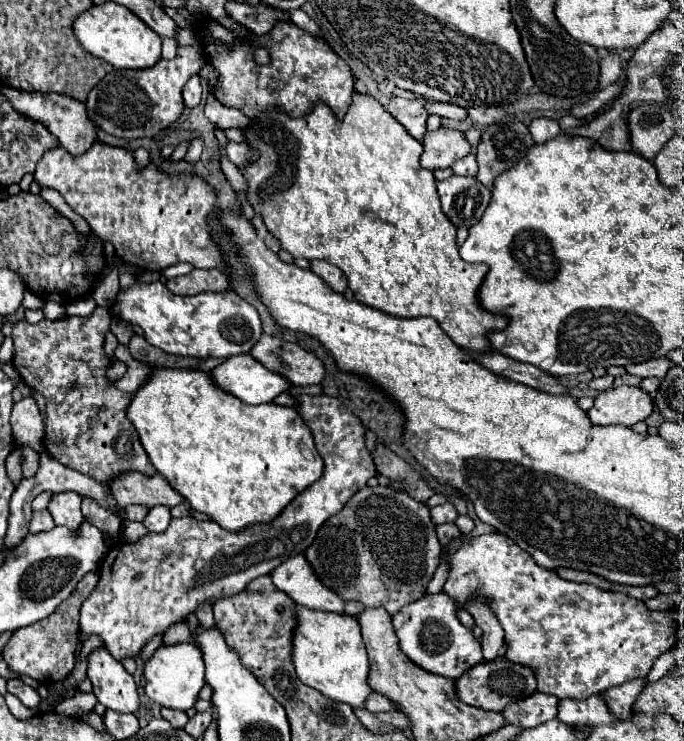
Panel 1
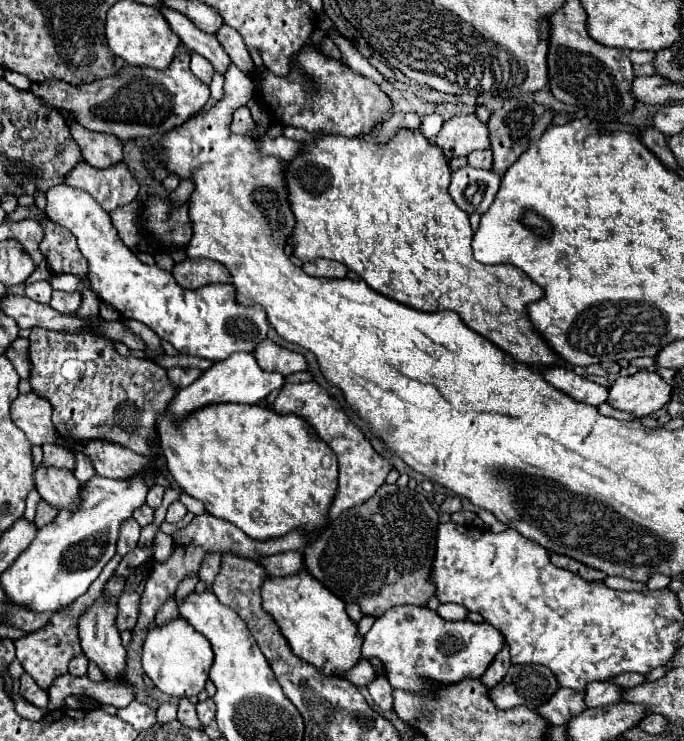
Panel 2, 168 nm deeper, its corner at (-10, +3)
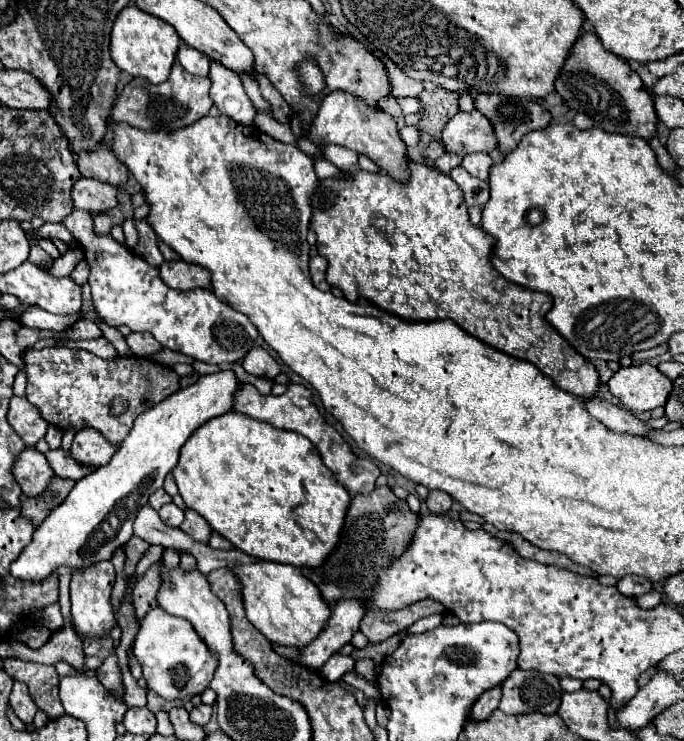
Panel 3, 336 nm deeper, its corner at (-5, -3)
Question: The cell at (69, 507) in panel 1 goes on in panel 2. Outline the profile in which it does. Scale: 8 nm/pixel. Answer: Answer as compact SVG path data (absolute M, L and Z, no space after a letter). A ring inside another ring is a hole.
M38 466L34 472L34 480L36 490L50 506L54 506L56 510L78 510L82 486L76 480L74 472Z

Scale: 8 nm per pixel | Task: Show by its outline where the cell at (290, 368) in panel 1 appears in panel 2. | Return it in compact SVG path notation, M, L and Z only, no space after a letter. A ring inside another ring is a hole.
M272 340L260 342L260 346L254 350L254 356L258 360L258 366L266 372L280 372L282 376L288 376L308 370L308 362L302 354L282 348Z

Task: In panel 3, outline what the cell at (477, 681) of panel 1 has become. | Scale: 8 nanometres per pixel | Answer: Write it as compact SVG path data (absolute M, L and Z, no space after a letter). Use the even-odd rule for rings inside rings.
M515 670L503 684L499 710L505 714L553 714L561 704L561 684L557 676L535 670Z

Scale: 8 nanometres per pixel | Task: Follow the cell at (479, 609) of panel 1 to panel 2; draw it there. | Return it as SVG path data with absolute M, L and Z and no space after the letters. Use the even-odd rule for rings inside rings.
M504 644L504 648L496 654L496 658L492 660L492 664L490 664L488 670L482 674L480 680L482 680L488 688L492 688L494 684L498 684L498 682L504 678L508 666L510 666L510 650L508 650L508 644Z

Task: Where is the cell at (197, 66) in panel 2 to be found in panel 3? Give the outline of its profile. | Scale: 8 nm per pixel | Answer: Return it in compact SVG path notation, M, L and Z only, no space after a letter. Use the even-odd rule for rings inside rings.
M181 44L179 54L177 54L177 60L191 74L205 76L209 72L209 58L203 52L199 52L199 50L195 50L195 48L187 46L187 44Z

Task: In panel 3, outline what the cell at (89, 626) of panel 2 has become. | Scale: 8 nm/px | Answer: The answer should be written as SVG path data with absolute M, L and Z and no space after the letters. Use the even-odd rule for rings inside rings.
M109 560L93 564L87 572L73 572L71 576L71 616L79 634L89 638L101 638L113 628L115 616L111 610L111 590L115 582L115 570Z

